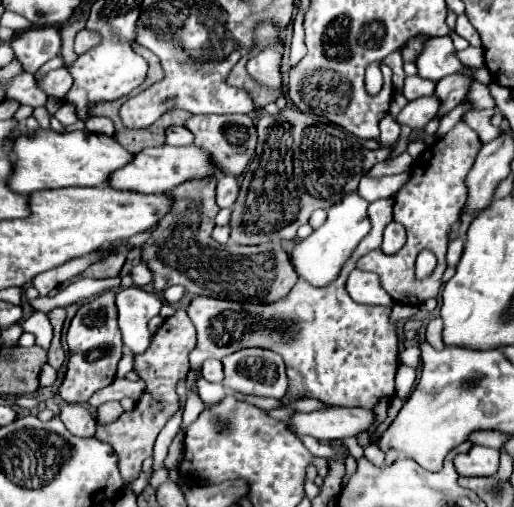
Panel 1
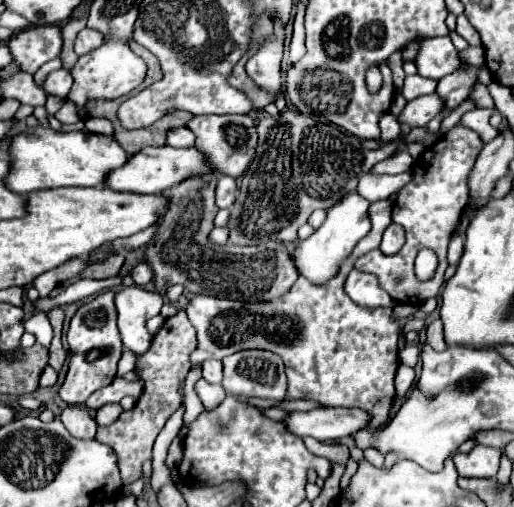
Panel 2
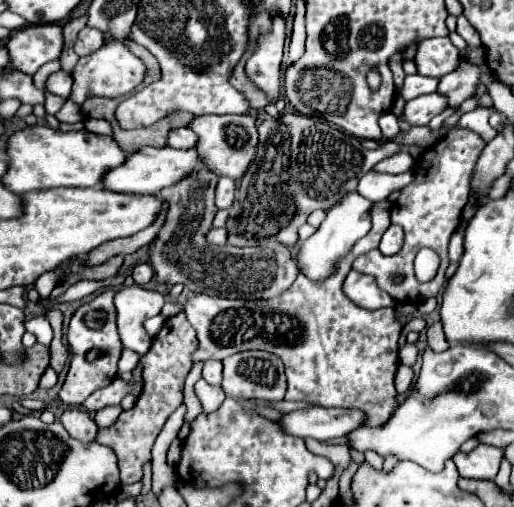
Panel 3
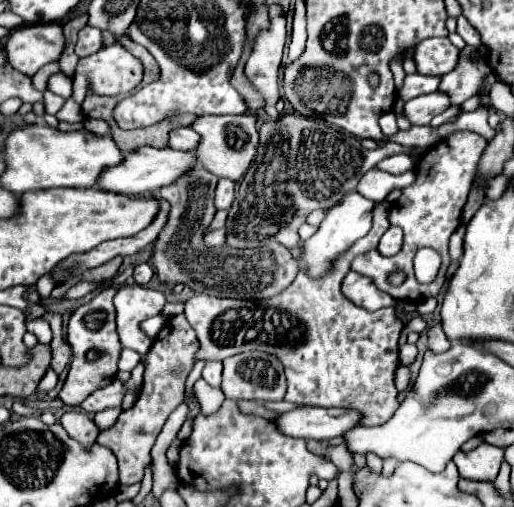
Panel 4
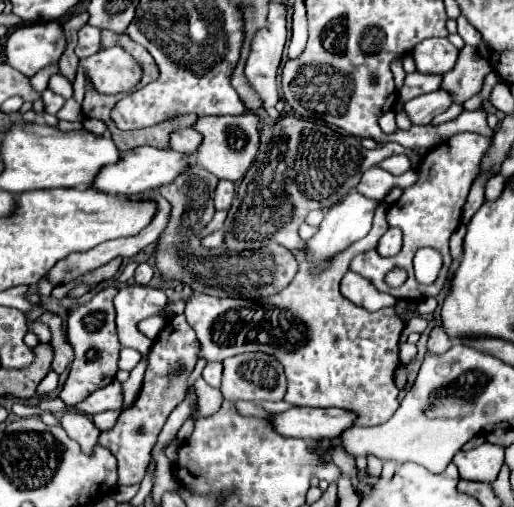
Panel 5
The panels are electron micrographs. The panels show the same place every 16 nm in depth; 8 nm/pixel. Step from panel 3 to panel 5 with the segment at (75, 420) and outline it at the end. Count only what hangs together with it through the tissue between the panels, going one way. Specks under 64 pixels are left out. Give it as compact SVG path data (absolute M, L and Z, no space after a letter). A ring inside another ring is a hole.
M68 410L60 418L60 424L66 430L66 434L72 440L76 440L80 444L80 448L84 448L84 452L92 454L92 448L98 444L100 430L94 426L90 416L86 416L82 412L76 412L76 410Z

